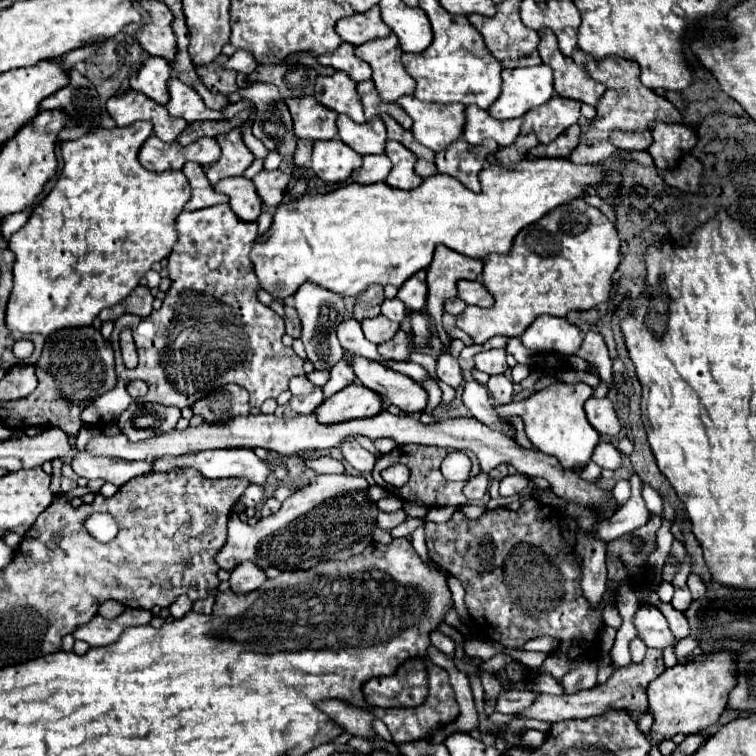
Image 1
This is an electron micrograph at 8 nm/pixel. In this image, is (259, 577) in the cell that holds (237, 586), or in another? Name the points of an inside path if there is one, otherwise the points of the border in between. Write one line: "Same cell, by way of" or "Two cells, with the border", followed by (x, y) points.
Same cell, by way of (248, 585)

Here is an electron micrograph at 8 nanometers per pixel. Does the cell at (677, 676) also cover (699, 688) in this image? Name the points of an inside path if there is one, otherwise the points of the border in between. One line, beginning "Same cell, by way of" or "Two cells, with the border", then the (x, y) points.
Same cell, by way of (688, 683)

